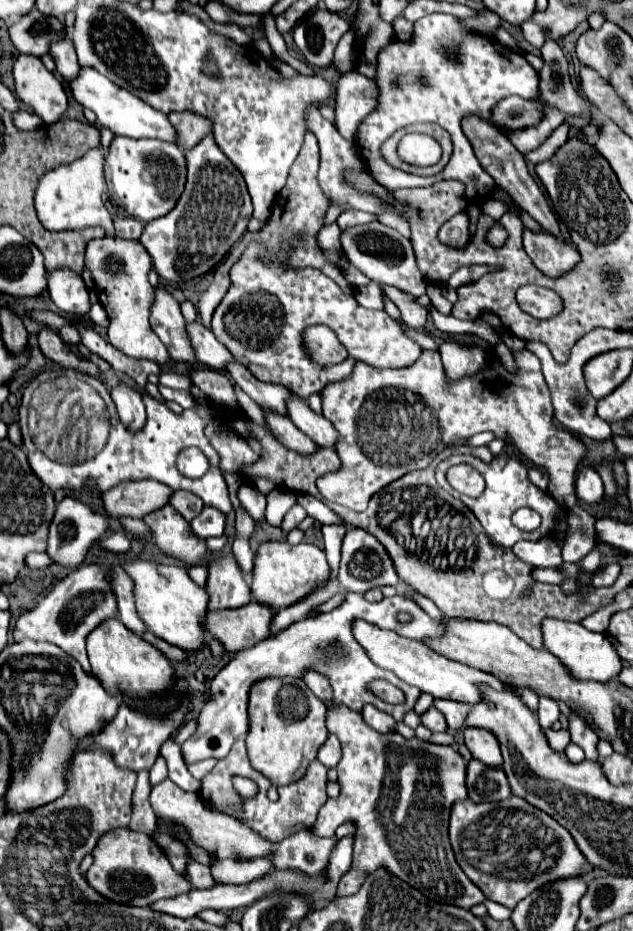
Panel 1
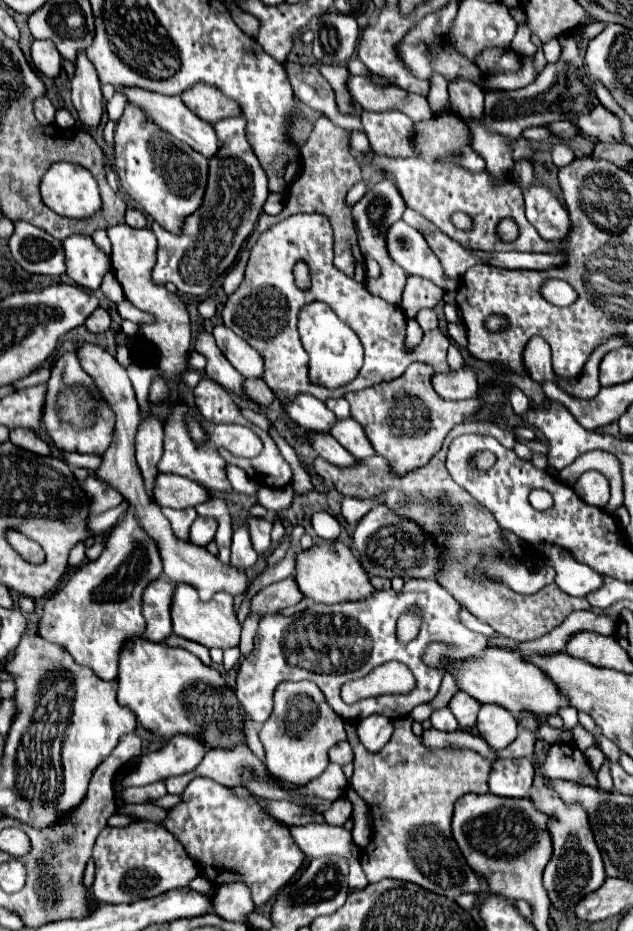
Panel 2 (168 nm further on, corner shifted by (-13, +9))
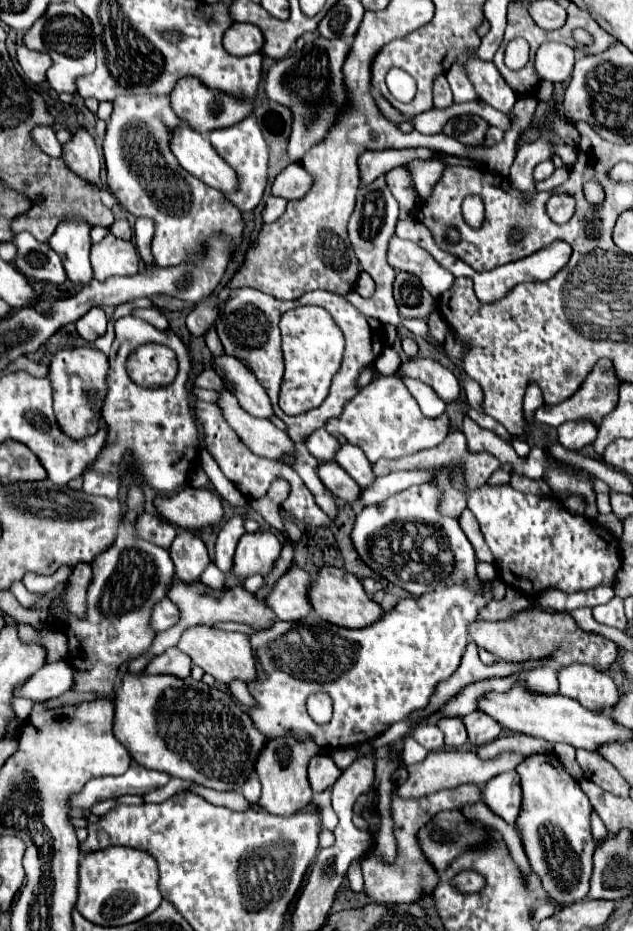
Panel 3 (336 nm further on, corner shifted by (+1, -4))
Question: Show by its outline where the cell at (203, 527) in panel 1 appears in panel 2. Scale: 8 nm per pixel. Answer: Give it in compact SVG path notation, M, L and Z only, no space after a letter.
M199 516L191 526L191 542L197 546L207 546L217 532L217 520Z

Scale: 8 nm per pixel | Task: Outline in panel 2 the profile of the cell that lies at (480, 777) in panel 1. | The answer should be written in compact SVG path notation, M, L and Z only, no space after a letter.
M529 758L495 760L489 772L489 792L509 798L527 798L535 768Z

